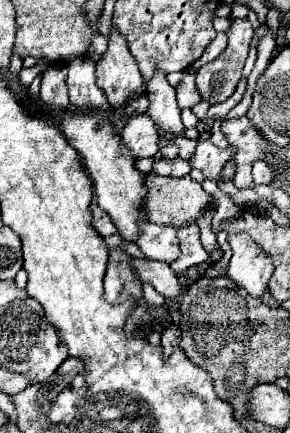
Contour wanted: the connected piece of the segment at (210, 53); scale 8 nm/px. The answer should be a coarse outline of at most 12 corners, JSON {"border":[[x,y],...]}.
{"border":[[218,33],[204,55],[192,65],[200,69],[216,59],[228,43],[226,33]]}

